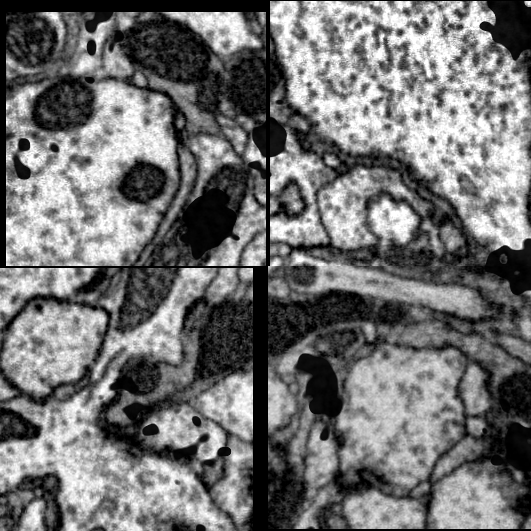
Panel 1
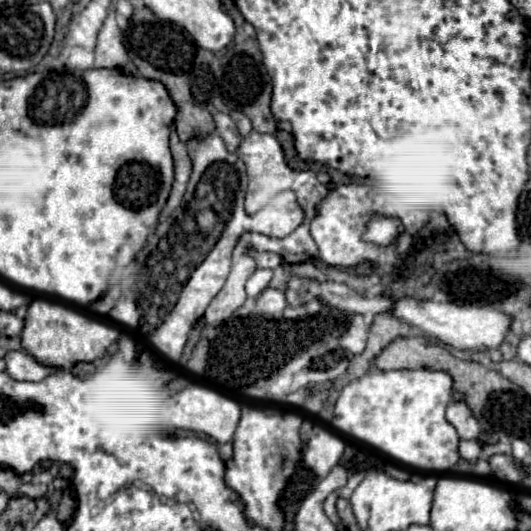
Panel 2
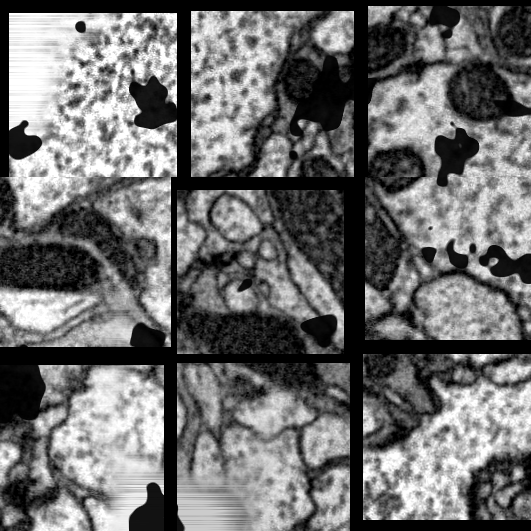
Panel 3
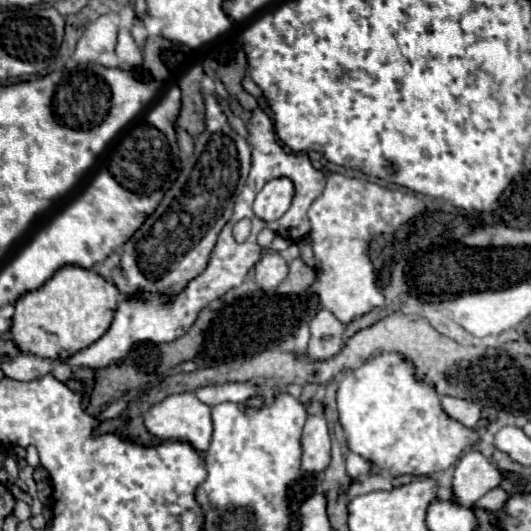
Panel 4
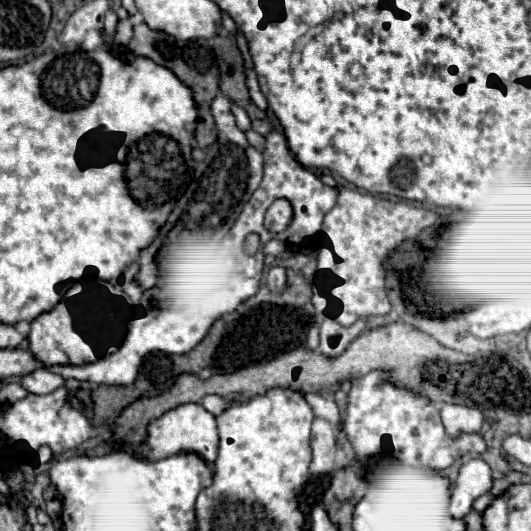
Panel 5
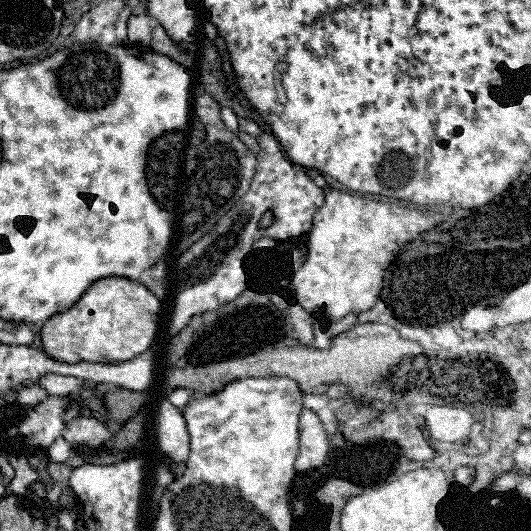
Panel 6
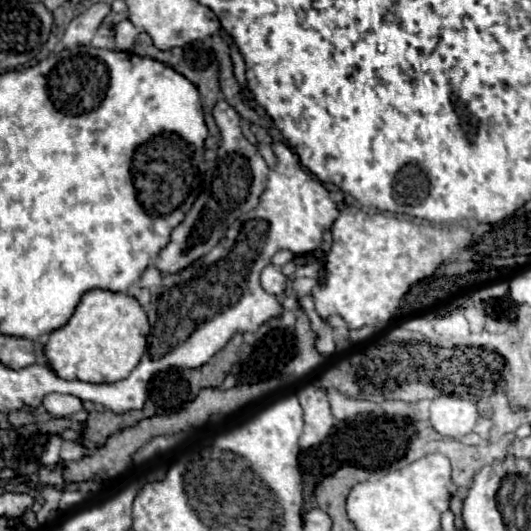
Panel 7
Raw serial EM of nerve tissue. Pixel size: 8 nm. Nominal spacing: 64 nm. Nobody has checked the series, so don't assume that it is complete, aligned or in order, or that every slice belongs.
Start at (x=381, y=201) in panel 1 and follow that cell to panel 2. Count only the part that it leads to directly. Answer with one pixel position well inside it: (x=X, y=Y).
(x=382, y=230)

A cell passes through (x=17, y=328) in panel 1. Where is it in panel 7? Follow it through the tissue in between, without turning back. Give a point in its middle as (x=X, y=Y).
(x=106, y=340)

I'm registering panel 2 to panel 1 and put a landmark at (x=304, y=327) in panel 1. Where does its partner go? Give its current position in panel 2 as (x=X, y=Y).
(x=296, y=345)

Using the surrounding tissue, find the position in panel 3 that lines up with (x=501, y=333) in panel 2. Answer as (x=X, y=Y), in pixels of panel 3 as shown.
(x=16, y=310)

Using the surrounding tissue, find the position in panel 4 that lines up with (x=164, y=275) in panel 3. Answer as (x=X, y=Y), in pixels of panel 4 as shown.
(x=350, y=273)

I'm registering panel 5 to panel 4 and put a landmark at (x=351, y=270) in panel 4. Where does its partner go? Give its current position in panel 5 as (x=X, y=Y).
(x=360, y=280)

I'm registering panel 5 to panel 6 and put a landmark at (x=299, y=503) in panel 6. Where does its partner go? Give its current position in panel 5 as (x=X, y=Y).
(x=314, y=504)

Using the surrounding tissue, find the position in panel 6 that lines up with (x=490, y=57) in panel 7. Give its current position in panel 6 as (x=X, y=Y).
(x=475, y=44)

